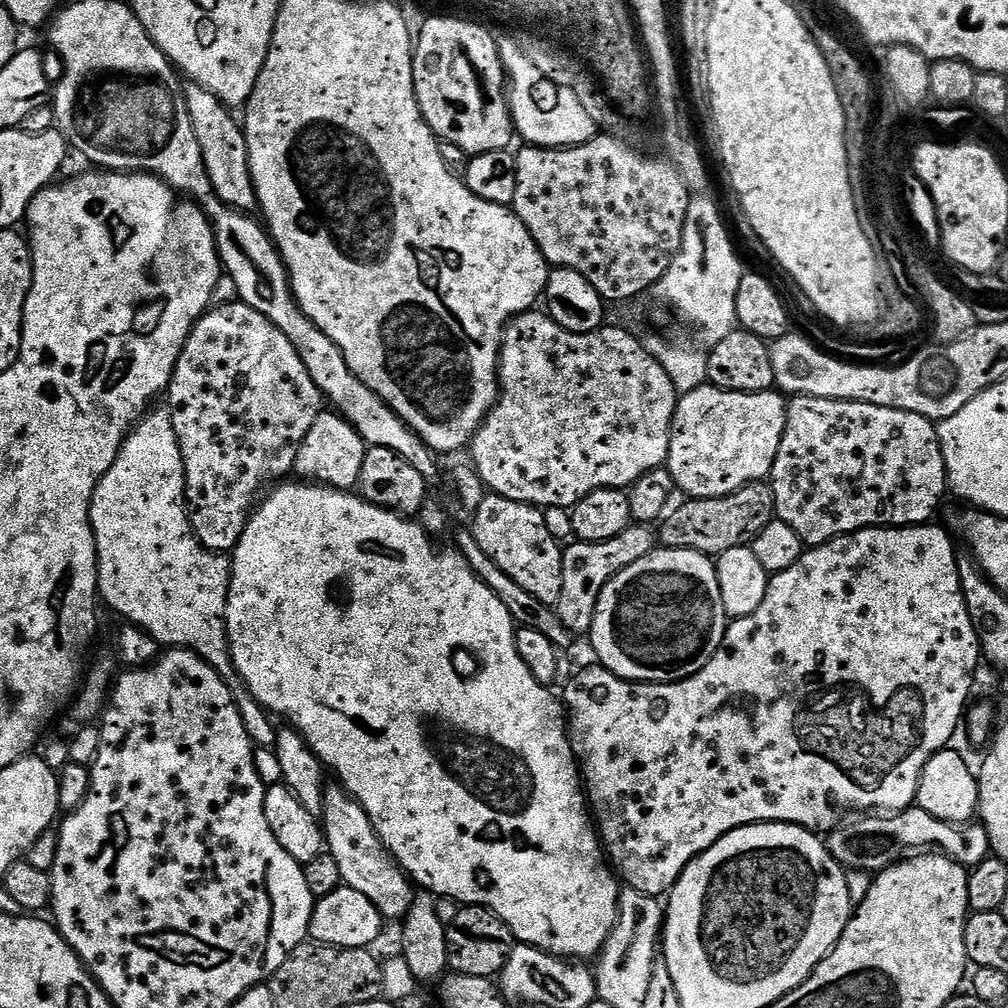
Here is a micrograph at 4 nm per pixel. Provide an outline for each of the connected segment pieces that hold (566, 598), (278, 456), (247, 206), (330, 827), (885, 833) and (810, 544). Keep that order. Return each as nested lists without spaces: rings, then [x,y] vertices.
[[[633,523],[626,530],[622,530],[622,534],[606,542],[569,543],[564,548],[562,562],[562,594],[554,606],[558,618],[562,618],[562,626],[566,626],[566,630],[570,630],[573,637],[587,637],[591,633],[598,598],[606,582],[610,582],[619,572],[626,570],[626,566],[646,558],[646,554],[653,552],[657,544],[657,533],[649,525],[637,523]]]
[[[239,302],[224,304],[221,308],[215,308],[213,307],[205,312],[192,328],[191,334],[188,335],[188,341],[178,358],[172,380],[168,383],[166,393],[168,404],[166,404],[166,408],[172,414],[174,434],[178,434],[178,446],[182,450],[184,498],[188,506],[188,521],[193,534],[196,536],[196,541],[211,552],[231,554],[238,546],[238,542],[242,538],[242,530],[246,530],[248,519],[252,517],[252,513],[265,489],[273,482],[283,481],[287,477],[284,475],[295,469],[298,450],[302,446],[306,434],[310,434],[310,426],[314,426],[314,418],[318,418],[318,414],[322,411],[322,397],[314,378],[310,378],[302,358],[298,358],[298,350],[294,350],[290,338],[286,338],[286,334],[282,334],[282,330],[278,330],[278,326],[274,326],[274,322],[270,322],[270,318],[258,314],[258,310]]]
[[[189,83],[184,89],[190,122],[194,122],[194,136],[202,146],[202,158],[212,182],[212,190],[222,203],[240,212],[255,213],[258,208],[256,186],[252,181],[252,167],[248,157],[248,143],[241,121],[234,117],[233,109],[200,84]]]
[[[332,782],[325,787],[322,827],[327,855],[338,862],[343,887],[358,890],[358,894],[370,898],[370,902],[374,902],[374,906],[378,906],[384,915],[385,921],[403,921],[412,905],[413,881],[384,845],[363,806],[339,783]]]
[[[919,806],[891,814],[848,814],[827,833],[830,854],[846,870],[875,874],[905,859],[913,850],[939,850],[971,870],[988,859],[988,838],[983,824],[947,824]]]
[[[794,396],[788,400],[786,430],[782,434],[782,446],[778,446],[778,458],[774,458],[770,487],[774,494],[775,519],[786,522],[786,526],[790,526],[790,530],[794,530],[794,534],[798,534],[798,538],[802,538],[802,542],[808,548],[817,548],[819,544],[830,542],[835,536],[845,536],[863,528],[882,528],[885,526],[910,528],[914,524],[929,523],[935,517],[932,515],[939,510],[940,503],[944,500],[944,492],[946,496],[949,491],[948,475],[942,458],[940,439],[936,433],[936,424],[933,421],[927,420],[922,414],[910,414],[906,410],[898,410],[897,408],[874,406],[853,400],[814,398],[813,396]]]

